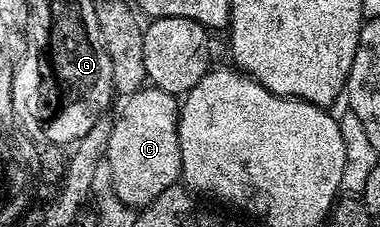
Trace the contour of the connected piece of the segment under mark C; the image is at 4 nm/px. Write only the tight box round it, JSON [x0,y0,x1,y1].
[105,86,183,206]

